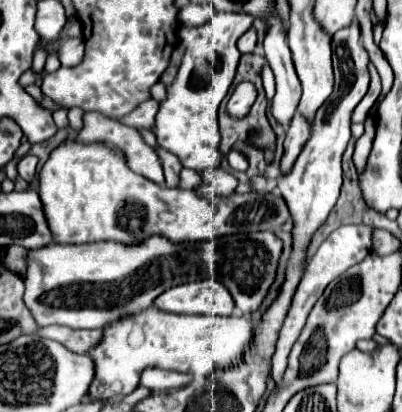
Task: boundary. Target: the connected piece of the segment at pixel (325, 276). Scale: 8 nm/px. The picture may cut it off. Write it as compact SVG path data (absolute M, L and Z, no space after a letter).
M350 224L350 226L340 226L338 230L334 230L326 242L318 248L318 252L312 256L312 260L308 262L308 266L304 268L303 276L300 280L300 286L296 288L296 294L292 298L292 306L288 310L288 316L284 320L284 326L280 328L278 334L278 342L276 342L276 350L272 356L272 374L274 374L274 382L280 380L280 376L286 370L286 358L288 352L292 348L292 344L296 342L300 330L304 328L304 322L312 310L312 306L316 304L316 300L322 296L324 288L342 272L346 272L350 266L358 264L360 260L364 260L370 254L370 234L372 234L372 226L366 224Z

